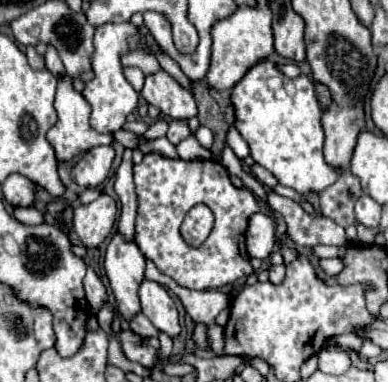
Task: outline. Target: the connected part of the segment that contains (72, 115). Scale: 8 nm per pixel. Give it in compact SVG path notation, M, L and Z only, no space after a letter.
M63 77L63 79L57 81L55 109L57 109L59 121L49 129L47 141L49 141L51 147L55 149L55 159L57 159L57 163L71 161L73 157L83 155L83 153L87 153L87 151L93 149L93 147L111 145L111 143L113 143L113 135L101 135L101 133L97 133L95 129L91 129L91 125L89 125L91 107L87 101L83 99L81 93L73 91L73 87L71 87L71 77Z

